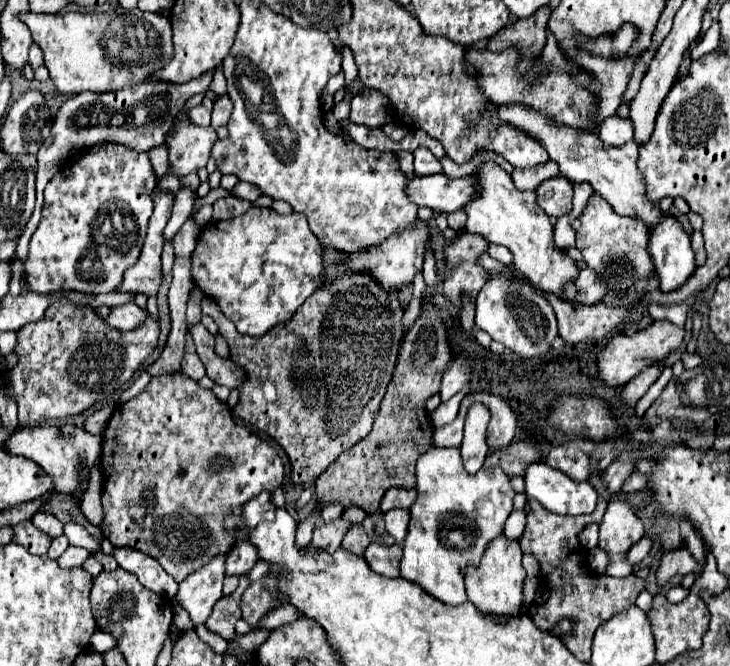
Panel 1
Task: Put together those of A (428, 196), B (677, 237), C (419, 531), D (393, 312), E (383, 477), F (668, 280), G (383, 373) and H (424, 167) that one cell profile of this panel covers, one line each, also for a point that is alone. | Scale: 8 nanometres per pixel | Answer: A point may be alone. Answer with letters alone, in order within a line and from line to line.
A
B F
C
D G
E
H

